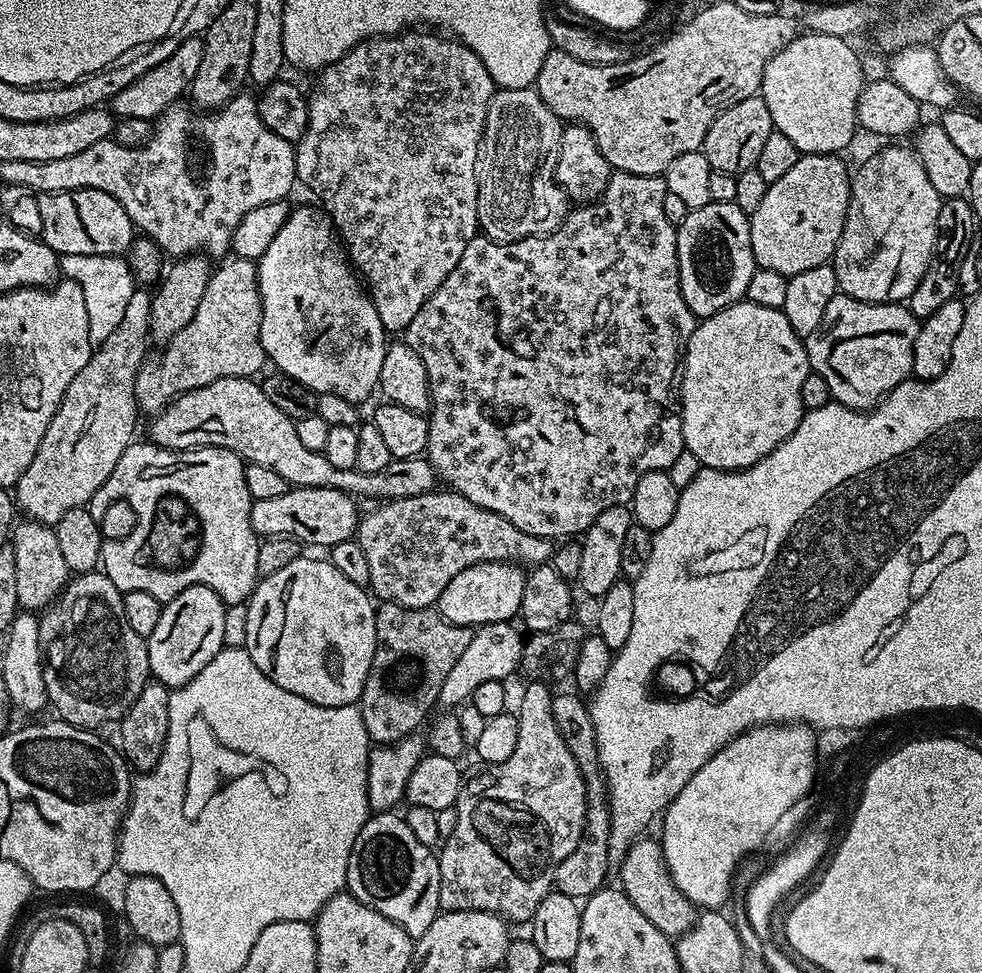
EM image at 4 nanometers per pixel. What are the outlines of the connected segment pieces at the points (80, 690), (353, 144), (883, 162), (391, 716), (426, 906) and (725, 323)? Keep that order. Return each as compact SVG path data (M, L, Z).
M97 570L94 572L82 572L76 575L73 575L71 579L69 579L66 585L66 591L63 593L62 601L64 600L64 604L68 607L68 613L64 616L64 625L60 628L60 633L57 634L56 637L53 638L52 641L47 641L46 644L46 659L44 661L44 677L46 678L46 690L48 691L48 702L49 705L54 709L56 707L55 715L59 717L61 720L65 720L67 724L73 724L75 728L86 728L89 730L100 730L100 727L103 724L112 724L115 725L124 715L126 714L126 710L130 710L130 706L134 706L134 702L138 698L138 694L142 694L142 690L146 685L150 683L150 673L148 669L148 658L147 658L147 639L145 637L139 636L138 634L134 634L134 629L130 626L130 622L126 622L126 610L124 609L124 593L118 590L118 586L114 586L114 582L110 582L110 578L104 573L102 570Z
M405 30L394 36L378 36L363 40L358 46L354 46L342 58L338 58L338 62L326 65L325 68L319 69L316 85L312 88L312 96L307 97L308 101L308 125L302 134L302 138L295 141L296 149L296 178L302 185L305 184L314 195L317 196L319 203L325 212L336 225L336 231L348 253L349 261L354 265L355 271L362 277L363 283L366 285L366 291L372 297L374 302L374 310L378 310L378 318L382 318L382 326L385 333L396 334L403 333L405 328L410 326L410 318L414 318L414 314L418 314L418 310L422 310L422 306L434 294L434 290L438 290L438 286L442 286L442 282L446 282L446 274L450 274L450 270L454 270L454 266L458 266L458 258L462 258L462 250L466 250L466 246L478 235L480 223L478 222L478 182L476 181L476 159L478 158L478 146L482 142L482 134L484 133L484 123L486 122L486 110L490 106L490 98L498 91L495 82L490 78L490 70L486 70L486 66L482 66L482 60L474 54L474 50L466 47L462 41L453 38L448 34L439 34L435 36L432 30Z
M911 147L884 148L876 152L852 176L852 189L842 238L830 261L840 283L839 291L850 298L871 304L907 302L922 282L936 249L938 210L942 197L930 182L922 162Z
M385 603L377 607L376 653L370 674L366 678L366 686L358 701L362 722L366 722L368 739L373 745L397 744L402 738L413 735L424 719L429 719L428 711L437 707L446 674L450 674L454 662L458 662L458 658L466 651L466 646L470 646L472 634L473 629L451 624L449 620L442 618L435 607L403 608L397 604Z
M395 811L369 815L366 826L350 850L347 891L358 902L378 910L390 922L402 926L406 934L418 938L430 930L430 922L439 916L440 907L440 857L418 838L414 838L403 815Z
M745 298L739 300L737 304L731 304L718 310L713 316L703 317L688 338L686 351L682 357L682 379L678 384L685 449L690 454L694 454L694 458L698 458L698 462L706 468L717 468L723 472L739 472L742 468L754 466L759 460L766 458L766 454L770 454L770 450L774 450L779 444L786 442L786 438L790 438L790 434L794 434L798 422L804 417L806 411L802 402L802 382L806 382L809 374L808 349L805 341L790 326L783 310L770 306L754 306L754 302Z

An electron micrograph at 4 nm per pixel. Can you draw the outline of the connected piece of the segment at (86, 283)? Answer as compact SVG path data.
M70 254L60 256L60 270L67 279L78 282L86 301L86 319L90 322L90 342L93 346L106 342L110 333L126 314L130 294L134 291L132 270L124 256L99 256L98 254Z

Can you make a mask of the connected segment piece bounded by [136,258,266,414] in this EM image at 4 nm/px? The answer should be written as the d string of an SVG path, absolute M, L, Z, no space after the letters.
M228 258L221 264L224 265L209 278L194 318L167 341L168 349L157 364L149 363L146 370L136 375L136 402L141 413L155 414L183 392L218 382L218 378L255 377L255 372L266 364L260 341L262 302L256 284L256 264L239 258Z

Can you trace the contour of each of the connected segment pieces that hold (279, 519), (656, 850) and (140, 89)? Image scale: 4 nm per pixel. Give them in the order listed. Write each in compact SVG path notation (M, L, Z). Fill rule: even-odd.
M292 486L286 494L278 494L278 498L253 500L250 522L261 538L291 536L301 545L317 544L324 550L330 550L338 542L355 537L361 517L361 513L356 512L356 504L357 501L342 490Z
M648 839L635 840L624 855L624 860L618 866L619 887L630 898L632 905L642 910L642 914L646 914L646 918L650 918L650 922L654 922L654 926L662 930L662 934L670 938L685 936L696 924L698 909L689 902L686 894L682 894L682 890L678 890L678 886L674 886L674 878L664 865L664 849L661 848L659 839Z
M185 35L180 40L178 50L174 54L160 58L153 68L148 68L140 77L129 79L124 88L118 90L110 101L110 111L113 116L126 120L130 118L155 121L172 104L181 99L180 96L191 89L194 82L194 74L198 74L198 65L202 63L202 50L204 41L200 36Z

